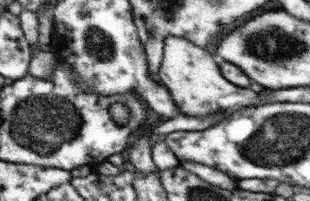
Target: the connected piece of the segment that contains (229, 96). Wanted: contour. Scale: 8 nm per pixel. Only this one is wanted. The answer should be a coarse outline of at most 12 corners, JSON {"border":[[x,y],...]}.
{"border":[[167,36],[158,78],[179,112],[206,118],[258,106],[208,50]]}

